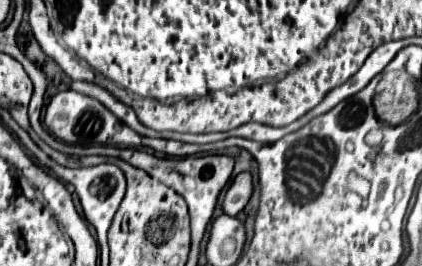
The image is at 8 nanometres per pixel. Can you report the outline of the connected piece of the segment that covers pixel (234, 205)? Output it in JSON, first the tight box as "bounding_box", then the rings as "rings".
{"bounding_box":[223,173,253,217],"rings":[[[239,173],[231,187],[227,189],[225,193],[225,199],[223,199],[223,213],[229,215],[229,217],[235,217],[249,201],[253,193],[253,183],[251,183],[251,175],[249,173]]]}

